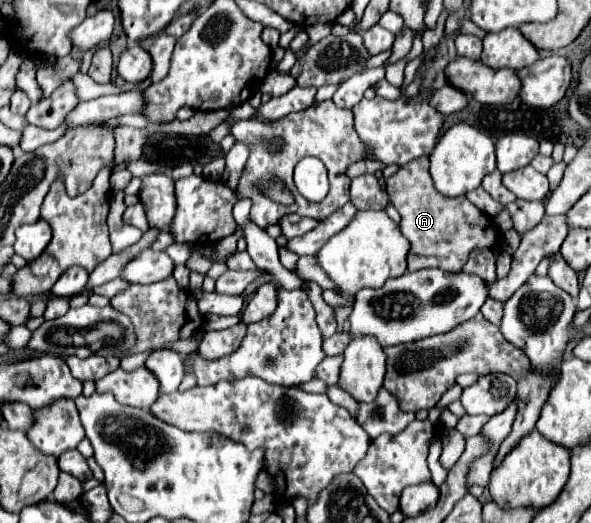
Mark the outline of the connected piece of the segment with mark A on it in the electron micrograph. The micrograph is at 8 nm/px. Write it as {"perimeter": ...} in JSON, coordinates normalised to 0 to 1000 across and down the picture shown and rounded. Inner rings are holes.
{"perimeter":[[[724,300],[701,304],[677,319],[673,331],[653,342],[653,365],[680,415],[677,438],[697,468],[690,484],[690,518],[721,511],[782,518],[795,476],[839,472],[839,465],[846,465],[846,446],[836,438],[832,419],[799,392],[785,373],[755,377],[738,365],[724,331]]]}

